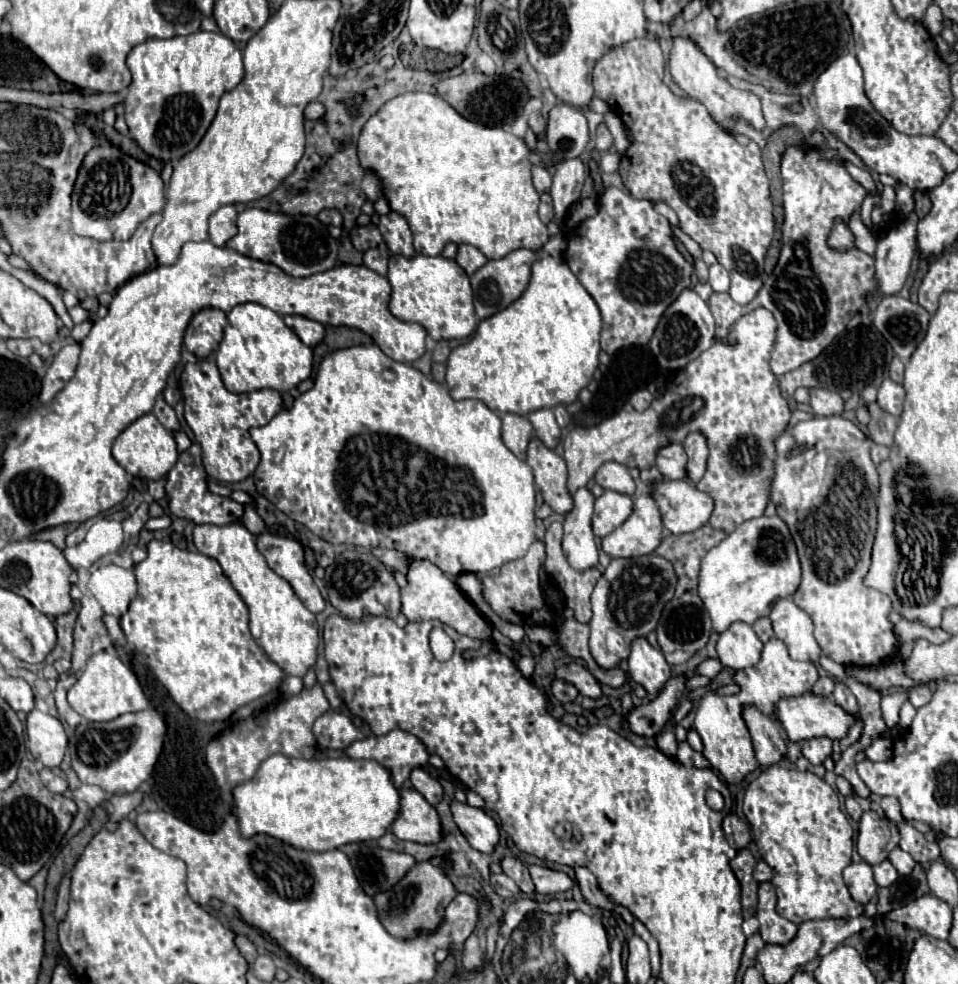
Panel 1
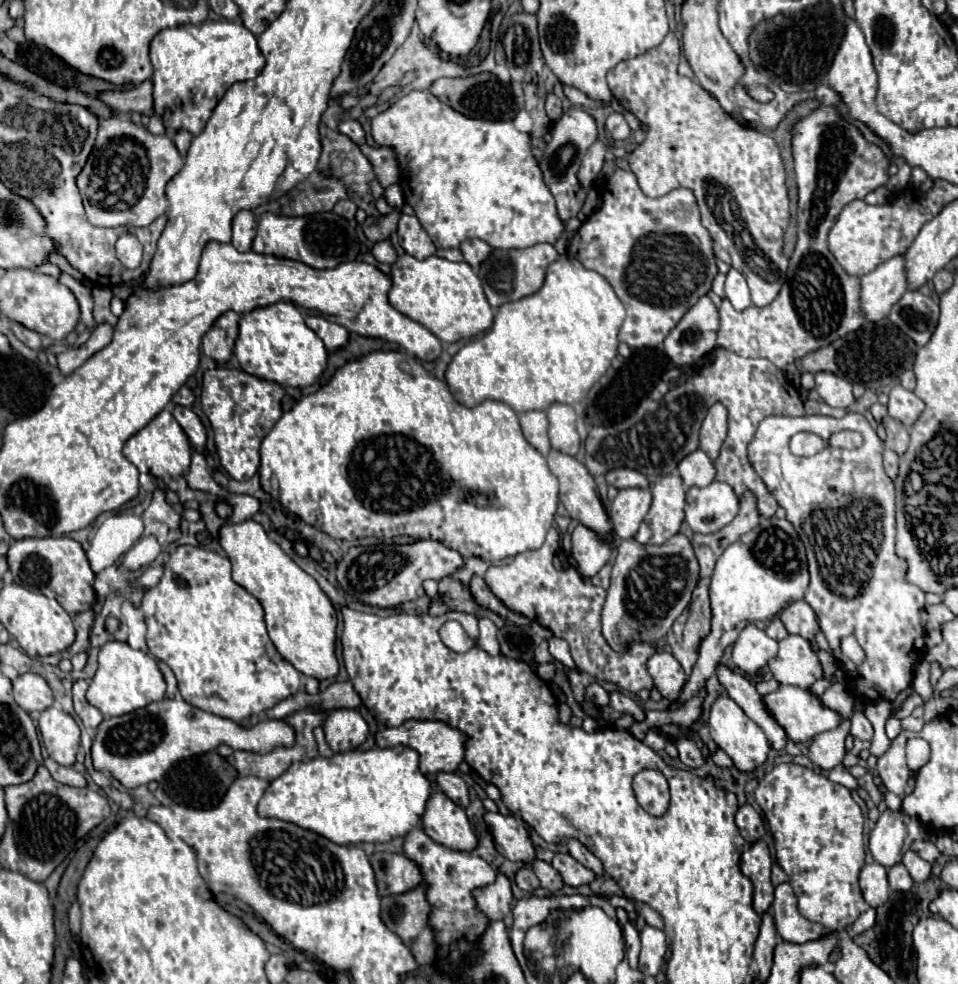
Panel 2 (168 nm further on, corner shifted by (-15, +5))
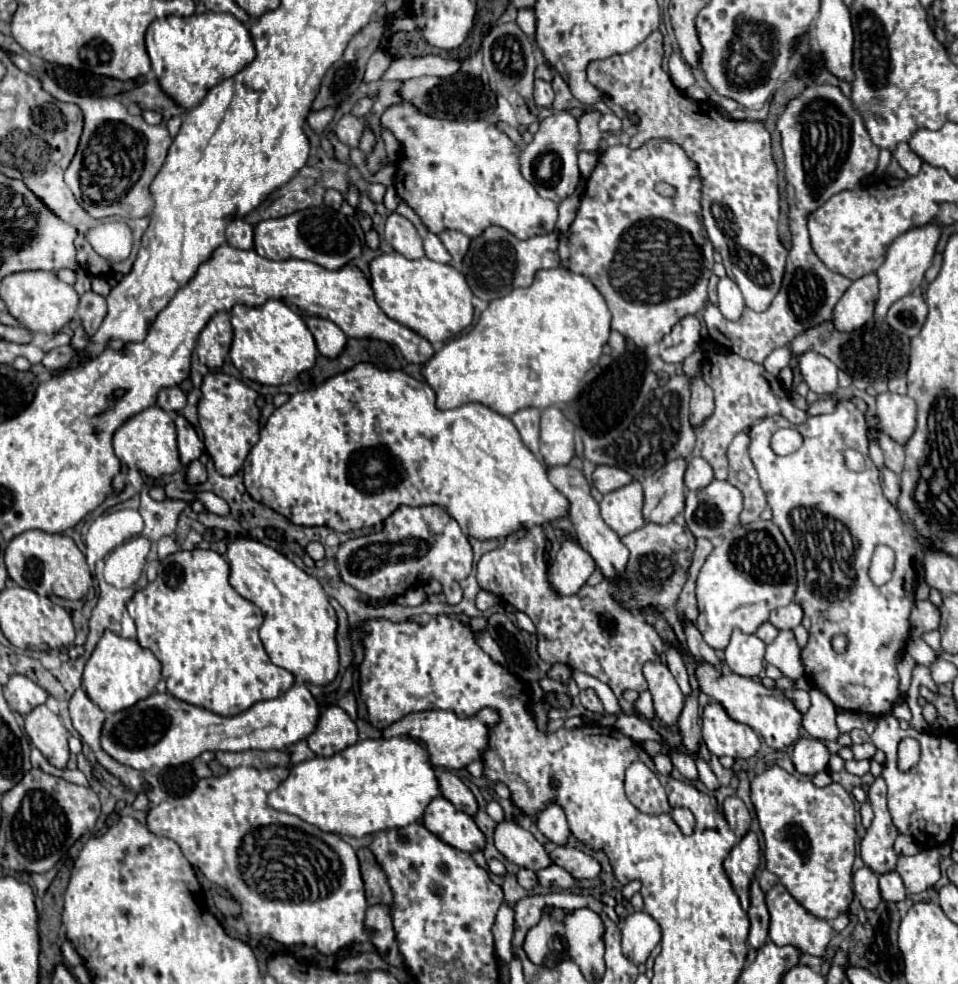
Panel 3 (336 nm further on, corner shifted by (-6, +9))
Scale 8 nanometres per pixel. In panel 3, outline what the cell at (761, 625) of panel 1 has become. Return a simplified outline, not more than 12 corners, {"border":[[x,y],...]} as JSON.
{"border":[[769,621],[755,631],[765,643],[777,637],[775,629]]}

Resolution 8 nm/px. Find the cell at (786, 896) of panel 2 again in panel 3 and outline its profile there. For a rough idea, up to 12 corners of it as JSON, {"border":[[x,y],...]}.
{"border":[[777,883],[767,893],[769,937],[825,955],[831,923]]}

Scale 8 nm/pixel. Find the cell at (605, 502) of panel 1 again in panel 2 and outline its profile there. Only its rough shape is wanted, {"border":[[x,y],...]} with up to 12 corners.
{"border":[[620,489],[610,521],[620,539],[638,533],[650,489]]}

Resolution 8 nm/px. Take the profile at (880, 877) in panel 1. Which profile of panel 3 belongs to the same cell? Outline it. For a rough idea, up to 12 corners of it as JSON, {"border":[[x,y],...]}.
{"border":[[897,871],[879,875],[885,901],[901,901],[907,895]]}

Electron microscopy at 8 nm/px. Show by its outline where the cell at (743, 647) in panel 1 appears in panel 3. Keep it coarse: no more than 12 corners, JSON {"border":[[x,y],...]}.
{"border":[[735,629],[725,665],[755,677],[763,669],[765,643]]}

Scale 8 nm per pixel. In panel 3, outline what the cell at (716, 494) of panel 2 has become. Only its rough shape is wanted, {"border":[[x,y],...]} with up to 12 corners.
{"border":[[713,479],[687,491],[687,529],[699,539],[737,525],[741,491]]}

